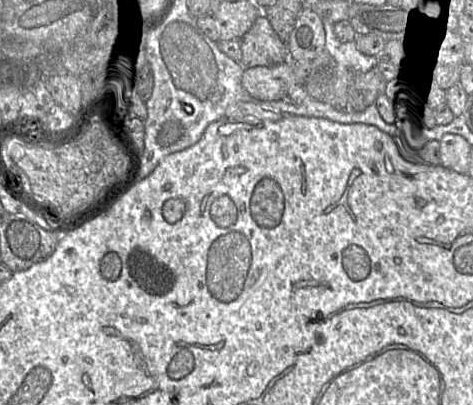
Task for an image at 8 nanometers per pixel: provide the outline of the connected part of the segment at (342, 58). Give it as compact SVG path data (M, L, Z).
M323 20L325 29L325 51L335 60L338 66L356 72L368 72L378 65L379 58L361 53L355 41L341 42L334 34L334 24Z

